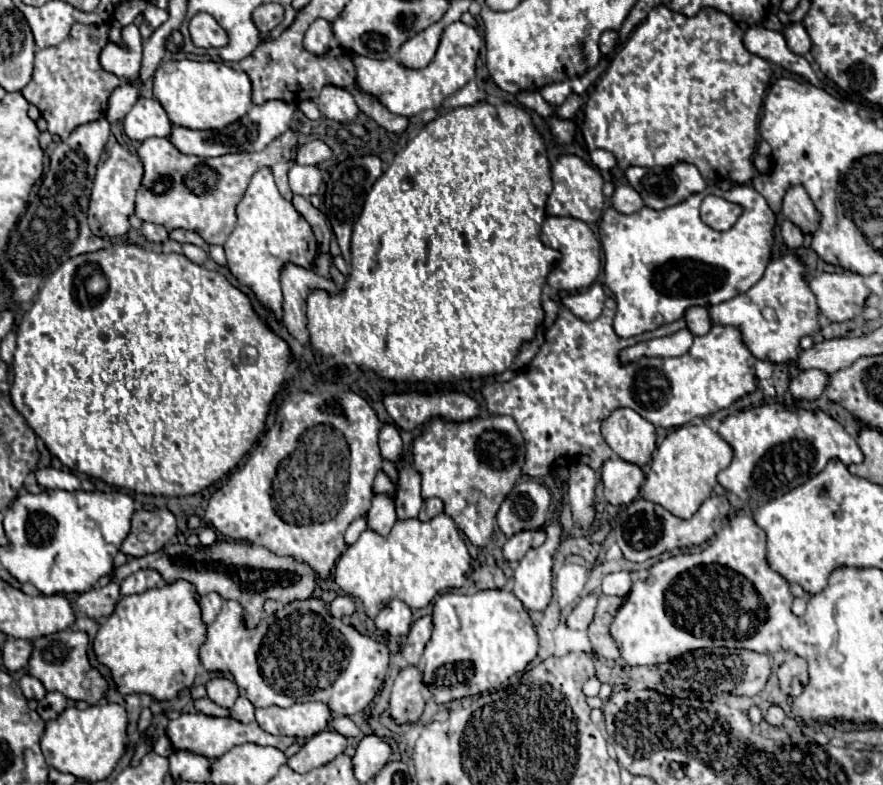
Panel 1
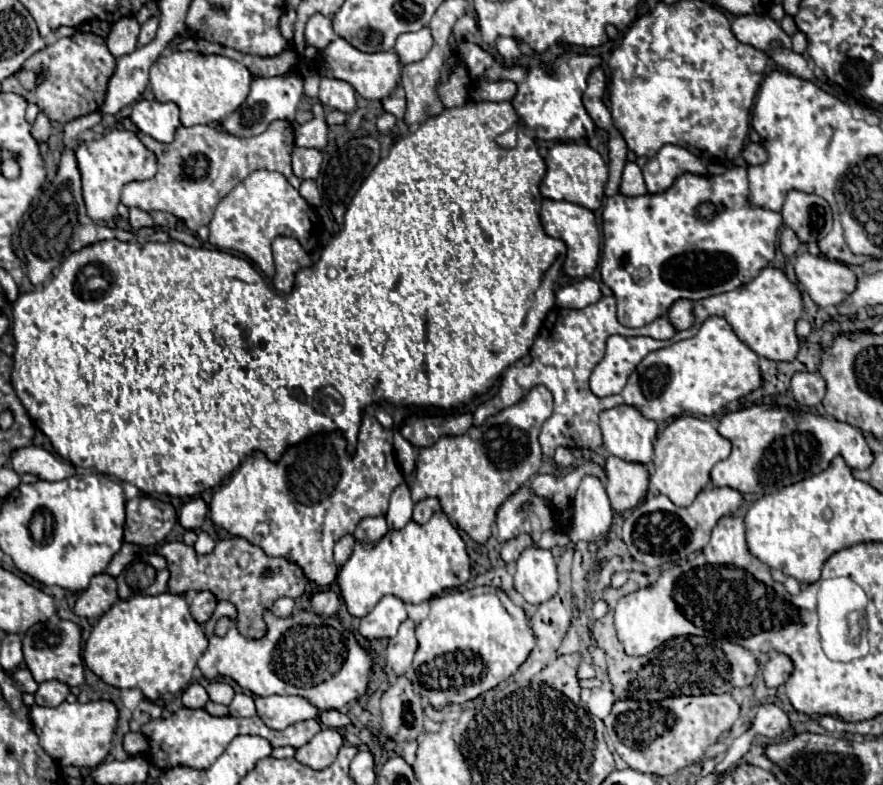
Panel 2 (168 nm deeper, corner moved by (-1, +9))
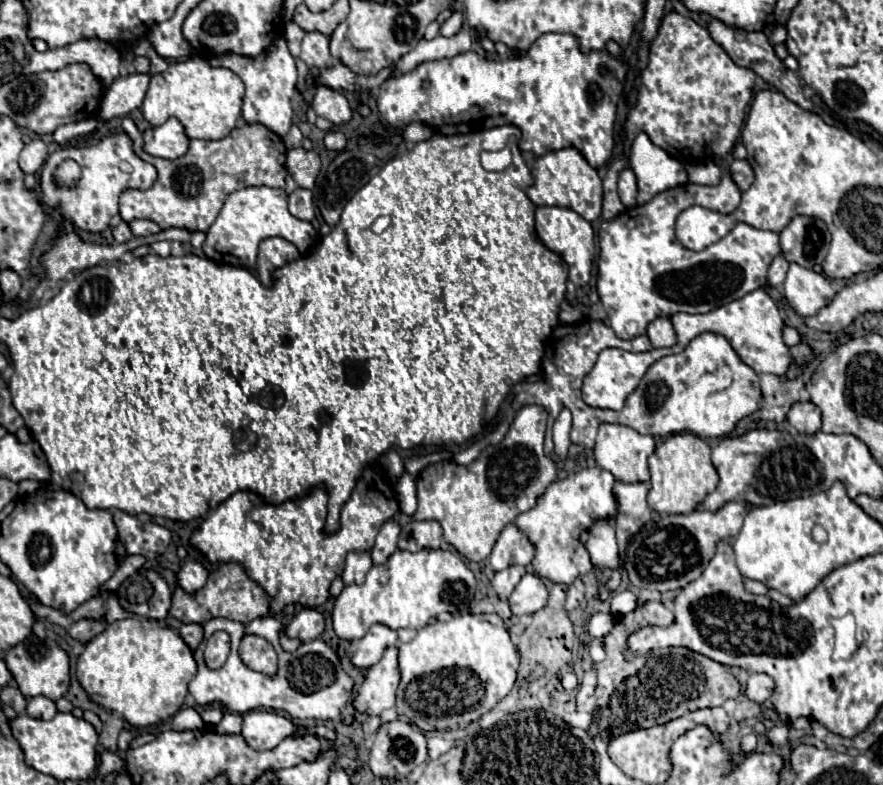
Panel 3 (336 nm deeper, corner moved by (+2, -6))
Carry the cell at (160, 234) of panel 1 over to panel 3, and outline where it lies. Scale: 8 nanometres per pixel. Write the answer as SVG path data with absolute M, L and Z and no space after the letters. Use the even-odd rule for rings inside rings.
M119 222L115 228L111 228L111 232L113 232L113 238L115 238L117 242L127 242L127 240L133 238L127 222Z

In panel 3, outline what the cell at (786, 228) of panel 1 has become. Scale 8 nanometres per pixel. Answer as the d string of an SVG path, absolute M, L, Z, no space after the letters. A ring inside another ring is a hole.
M777 256L777 258L771 262L771 266L769 266L767 286L781 286L783 280L785 280L787 268L789 268L789 262L787 262L783 256Z

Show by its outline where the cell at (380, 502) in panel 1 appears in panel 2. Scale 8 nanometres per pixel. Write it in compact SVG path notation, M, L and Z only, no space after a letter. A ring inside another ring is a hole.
M384 515L380 517L364 517L364 521L360 521L360 525L354 531L354 537L358 541L368 541L368 543L376 543L380 537L384 537L384 533L388 533L388 525Z

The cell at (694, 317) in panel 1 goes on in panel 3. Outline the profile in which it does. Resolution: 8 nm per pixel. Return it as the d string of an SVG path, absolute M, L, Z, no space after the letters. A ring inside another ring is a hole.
M657 318L649 324L647 328L647 336L653 344L653 348L665 348L665 346L673 346L677 336L675 336L675 330L673 330L673 324L671 320L667 318Z

